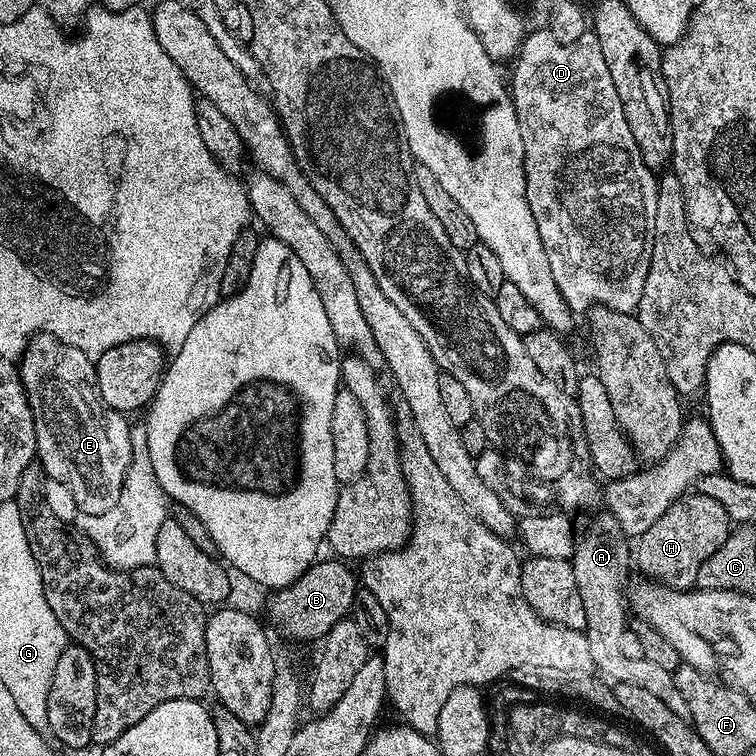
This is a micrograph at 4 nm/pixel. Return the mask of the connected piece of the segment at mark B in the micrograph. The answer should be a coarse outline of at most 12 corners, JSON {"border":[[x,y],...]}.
{"border":[[318,560],[267,595],[267,623],[321,641],[360,589],[345,561]]}

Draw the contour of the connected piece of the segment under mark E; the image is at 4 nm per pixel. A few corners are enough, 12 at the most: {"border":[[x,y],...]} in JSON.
{"border":[[49,332],[20,380],[47,479],[106,514],[132,463],[129,417],[93,357]]}

